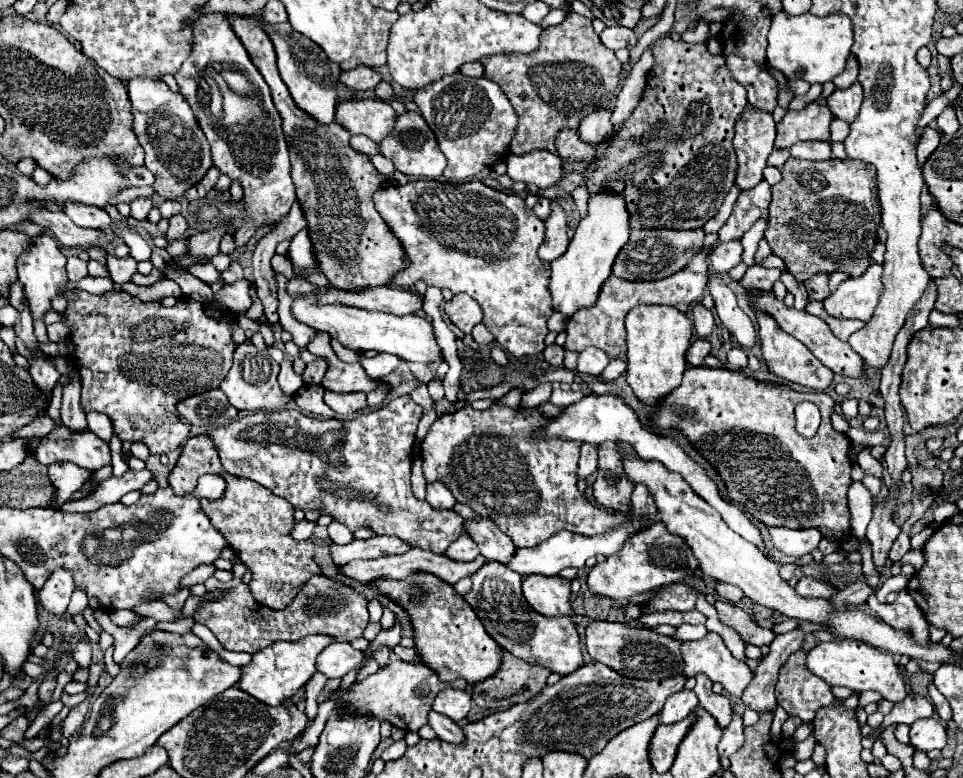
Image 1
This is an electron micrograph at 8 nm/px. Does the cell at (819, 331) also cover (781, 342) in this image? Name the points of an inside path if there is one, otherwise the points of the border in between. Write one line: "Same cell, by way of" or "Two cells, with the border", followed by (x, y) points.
Two cells, with the border (772, 317), (786, 333), (790, 333), (798, 341), (801, 341), (801, 344), (804, 344), (805, 348), (810, 349), (816, 356), (816, 359), (820, 360)

